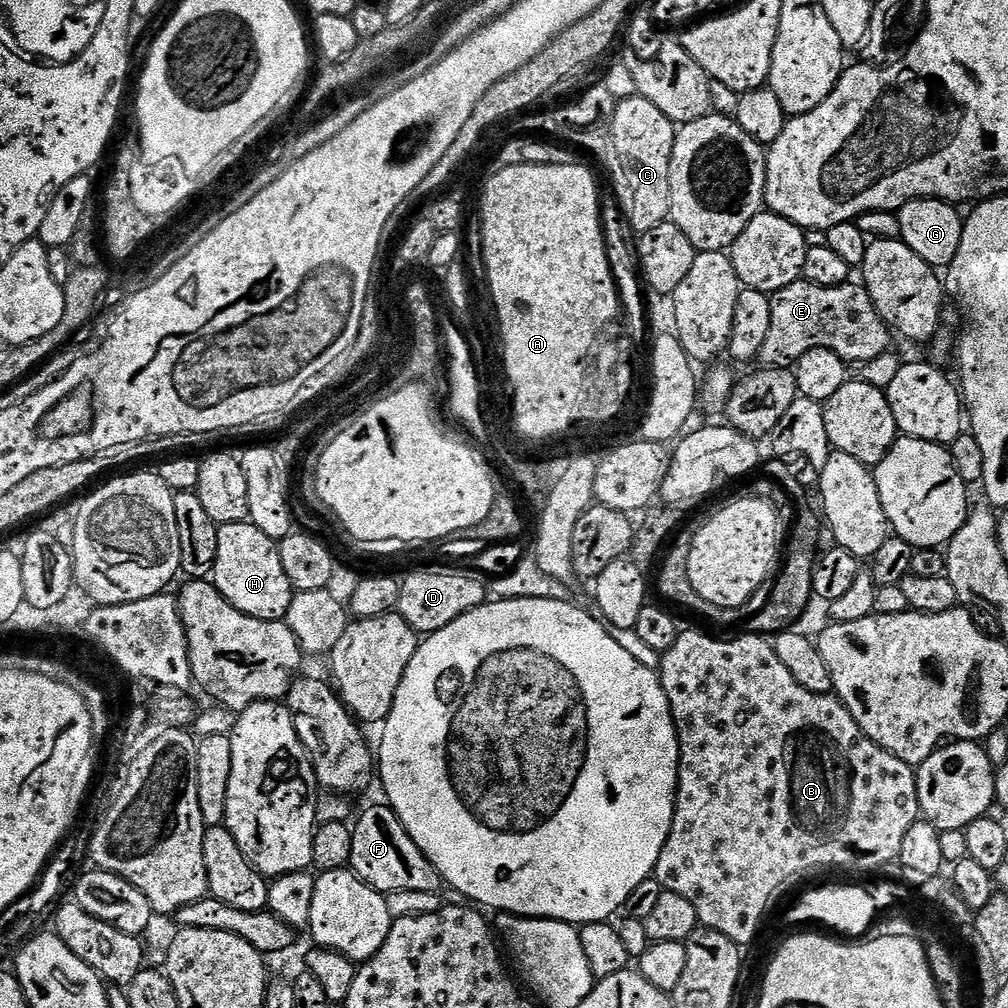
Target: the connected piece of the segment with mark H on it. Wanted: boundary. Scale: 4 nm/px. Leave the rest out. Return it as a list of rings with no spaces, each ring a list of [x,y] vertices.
[[[250,522],[219,525],[218,558],[210,579],[230,606],[242,610],[242,614],[250,614],[250,618],[284,620],[290,610],[294,589],[290,578],[286,578],[286,570],[282,570],[277,541]]]

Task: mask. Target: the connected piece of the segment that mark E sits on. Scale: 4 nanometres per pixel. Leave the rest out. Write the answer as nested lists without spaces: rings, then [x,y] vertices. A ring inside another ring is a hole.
[[[801,278],[771,293],[770,330],[766,333],[766,342],[762,342],[759,363],[769,368],[791,369],[802,354],[819,348],[838,354],[838,358],[852,366],[878,359],[891,346],[894,336],[878,314],[868,289],[856,284],[818,286]]]

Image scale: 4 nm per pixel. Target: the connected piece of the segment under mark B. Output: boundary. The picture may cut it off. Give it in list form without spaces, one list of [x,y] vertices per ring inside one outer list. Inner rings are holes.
[[[684,630],[681,631],[680,636],[674,642],[674,646],[670,646],[670,650],[661,655],[658,675],[662,690],[666,690],[666,698],[670,702],[670,710],[676,723],[676,733],[680,743],[680,773],[678,774],[678,786],[676,787],[676,812],[672,815],[672,825],[670,826],[670,834],[666,838],[666,846],[662,846],[662,854],[658,854],[654,878],[663,886],[664,891],[682,894],[682,898],[689,900],[693,904],[694,910],[698,910],[698,918],[703,927],[718,930],[718,934],[726,934],[726,938],[730,938],[734,943],[747,946],[759,934],[760,923],[763,922],[764,915],[767,914],[768,907],[771,906],[772,899],[776,896],[776,891],[783,886],[784,876],[796,876],[799,872],[810,871],[811,868],[880,868],[883,864],[890,863],[891,860],[893,863],[902,850],[902,838],[906,838],[906,830],[910,830],[910,826],[914,826],[914,822],[921,819],[921,815],[920,803],[918,802],[918,786],[916,785],[916,768],[911,764],[902,762],[902,758],[898,758],[876,745],[860,729],[858,722],[850,714],[850,710],[835,695],[814,694],[810,690],[806,690],[806,686],[798,686],[798,682],[794,682],[794,674],[790,674],[790,670],[786,670],[786,666],[782,666],[778,654],[772,649],[771,639],[760,634],[743,635],[738,637],[737,640],[714,640],[704,632],[688,632],[688,630]]]

